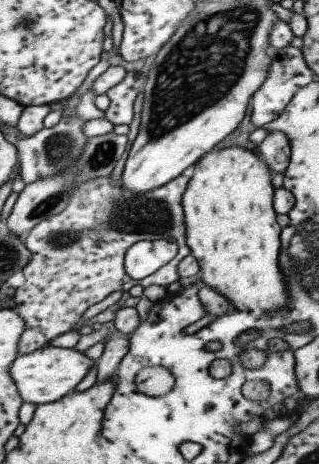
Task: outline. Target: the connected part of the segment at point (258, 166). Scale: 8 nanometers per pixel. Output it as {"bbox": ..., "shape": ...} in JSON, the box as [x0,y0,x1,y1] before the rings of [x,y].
{"bbox":[181,146,285,313],"shape":[[[241,146],[207,152],[193,166],[191,178],[181,195],[184,239],[190,254],[199,265],[200,280],[245,312],[277,313],[285,304],[285,286],[277,270],[281,228],[275,221],[276,212],[271,208],[272,175],[261,157]]]}

